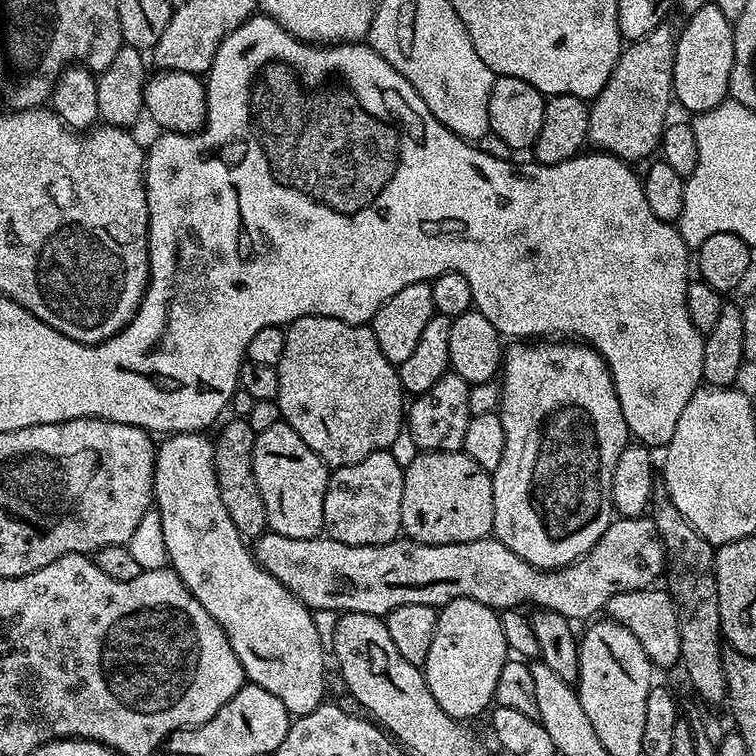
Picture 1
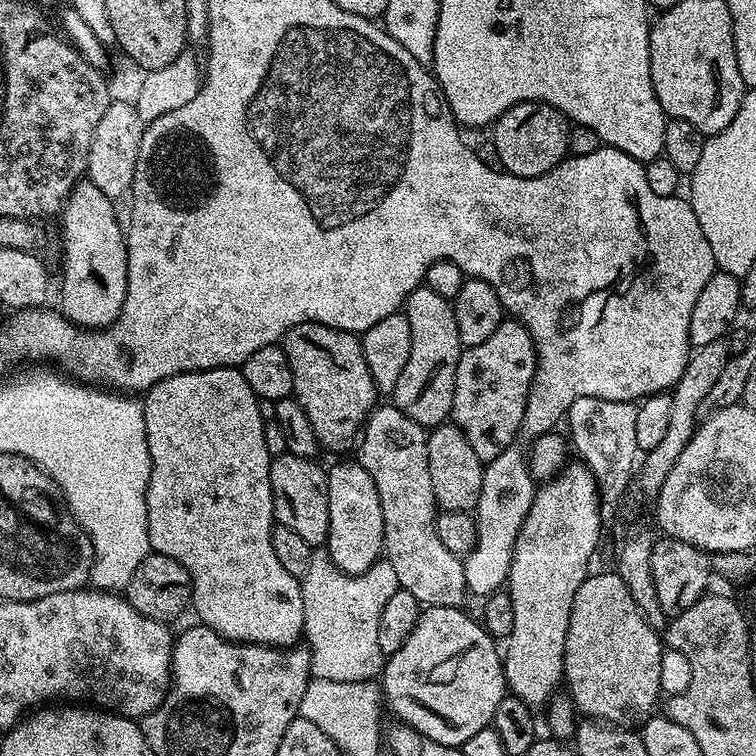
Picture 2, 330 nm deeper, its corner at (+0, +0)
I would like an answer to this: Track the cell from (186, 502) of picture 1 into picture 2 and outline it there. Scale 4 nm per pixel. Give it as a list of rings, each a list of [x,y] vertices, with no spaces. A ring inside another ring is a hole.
[[[207,368],[201,372],[183,372],[177,376],[158,382],[153,388],[143,393],[144,421],[146,422],[146,442],[150,450],[150,482],[146,494],[146,518],[148,519],[148,546],[152,552],[162,554],[166,558],[174,558],[190,574],[192,583],[191,607],[196,608],[199,623],[205,624],[218,635],[227,640],[235,640],[242,644],[266,644],[269,648],[293,647],[304,635],[304,607],[302,606],[302,590],[300,580],[290,570],[278,562],[272,545],[272,529],[274,527],[274,498],[270,490],[270,466],[273,456],[266,450],[264,425],[266,416],[260,413],[261,401],[250,390],[243,371],[234,368]]]

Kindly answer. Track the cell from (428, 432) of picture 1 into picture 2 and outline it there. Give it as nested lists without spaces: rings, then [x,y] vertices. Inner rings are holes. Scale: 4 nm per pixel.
[[[505,318],[500,321],[498,330],[486,338],[486,342],[478,342],[478,346],[470,346],[461,351],[458,358],[458,370],[454,378],[454,402],[452,403],[451,423],[456,424],[466,434],[466,442],[478,454],[482,461],[489,461],[501,456],[508,448],[513,447],[520,431],[522,414],[526,410],[528,391],[536,373],[536,347],[518,320]]]

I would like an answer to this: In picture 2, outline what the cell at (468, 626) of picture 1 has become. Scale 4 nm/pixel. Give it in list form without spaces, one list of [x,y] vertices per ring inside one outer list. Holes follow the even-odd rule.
[[[438,606],[437,608],[425,607],[421,611],[418,622],[414,626],[414,630],[410,634],[410,638],[406,638],[406,642],[394,653],[393,656],[387,657],[382,669],[382,696],[388,704],[392,707],[392,712],[396,715],[395,719],[402,724],[408,724],[414,730],[418,730],[418,734],[422,734],[426,738],[430,738],[434,742],[438,742],[442,746],[450,746],[451,748],[460,748],[465,742],[466,738],[470,738],[474,734],[478,734],[478,730],[489,727],[494,718],[494,710],[498,710],[498,702],[502,702],[502,698],[506,694],[506,685],[504,682],[504,661],[502,659],[502,652],[497,641],[492,639],[492,636],[484,629],[483,624],[479,619],[470,617],[464,613],[463,607],[447,608],[446,606]]]

